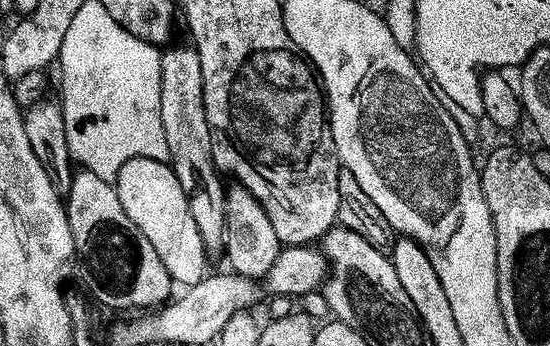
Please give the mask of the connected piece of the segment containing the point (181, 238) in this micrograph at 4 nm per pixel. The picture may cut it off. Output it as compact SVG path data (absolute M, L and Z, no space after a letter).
M147 157L128 159L128 163L120 167L116 188L120 203L124 203L124 211L128 211L128 219L132 219L144 239L156 247L160 263L164 263L177 284L179 281L182 287L189 287L207 276L208 254L200 239L200 231L196 231L196 219L192 219L192 211L188 211L188 199L184 195L184 187L180 187L180 179L176 179L167 162Z

